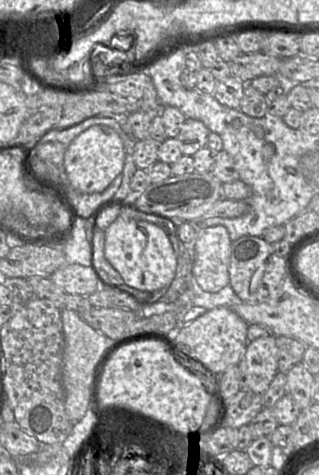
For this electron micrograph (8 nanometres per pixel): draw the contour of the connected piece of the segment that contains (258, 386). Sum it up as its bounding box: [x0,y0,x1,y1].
[238,336,278,393]

